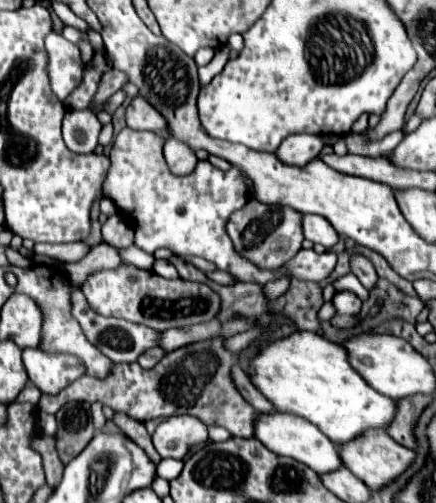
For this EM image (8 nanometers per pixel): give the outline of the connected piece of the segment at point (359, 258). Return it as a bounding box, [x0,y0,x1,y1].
[350,253,378,289]

